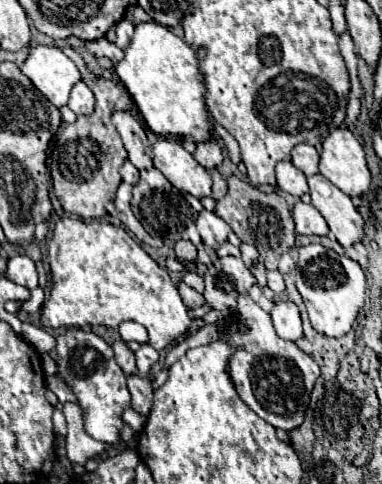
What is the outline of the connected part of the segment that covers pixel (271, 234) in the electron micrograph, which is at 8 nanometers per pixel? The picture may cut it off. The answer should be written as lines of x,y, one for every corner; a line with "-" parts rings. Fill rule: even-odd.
229,177
227,183
229,191
221,201
217,201
215,213
233,229
241,243
257,247
267,269
277,269
279,257
295,245
295,225
287,201
279,193
261,193
251,183
237,177

